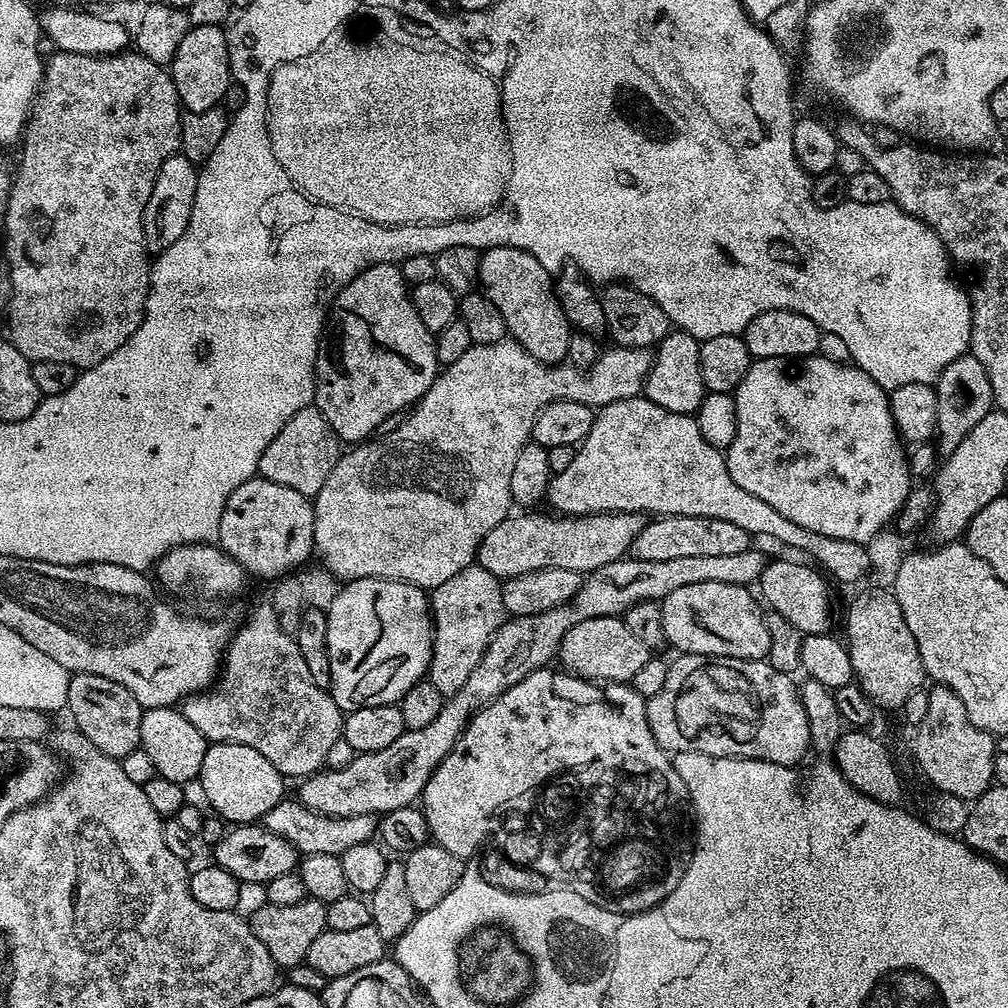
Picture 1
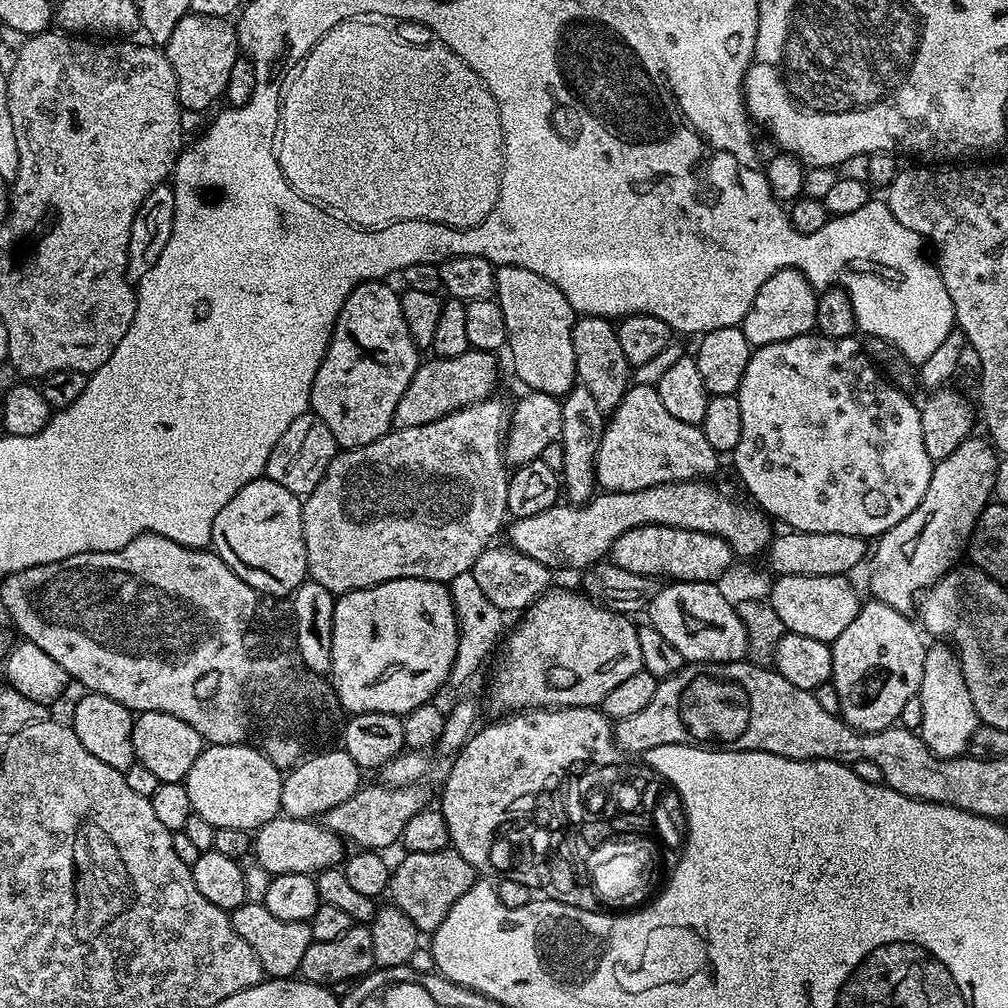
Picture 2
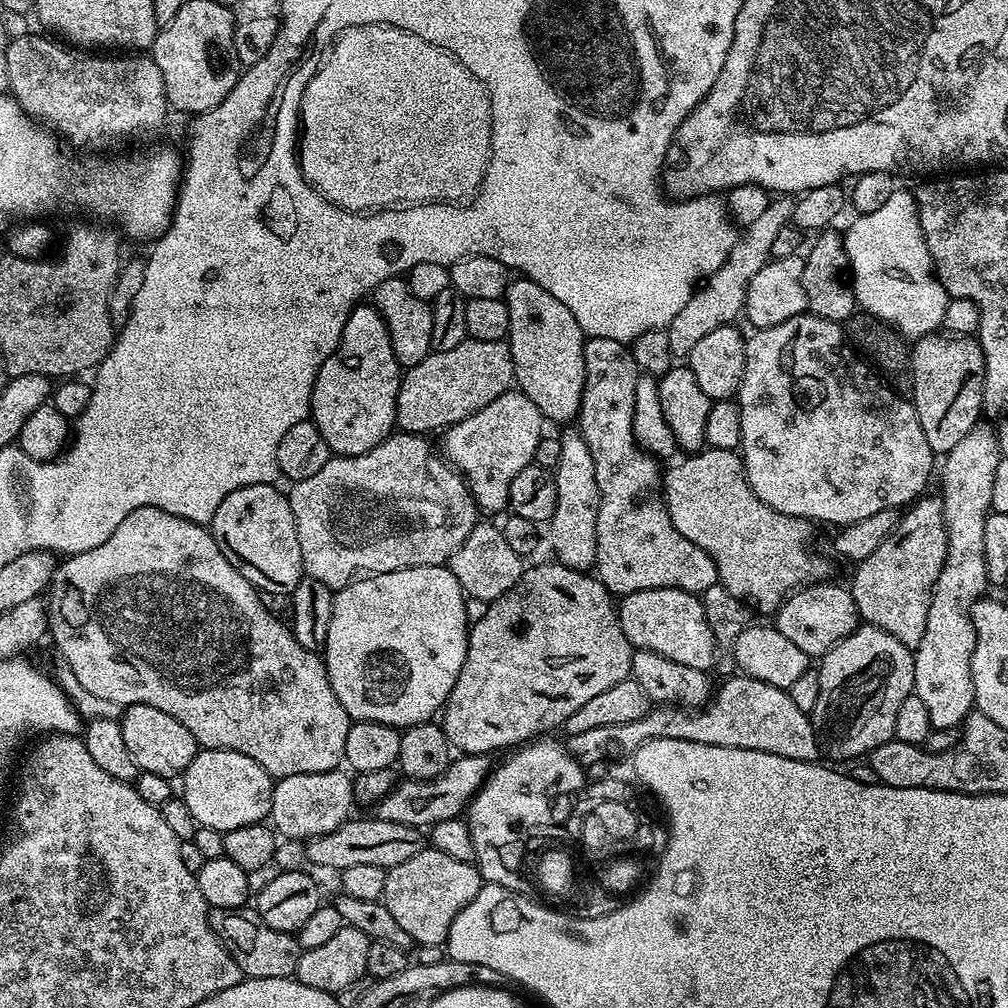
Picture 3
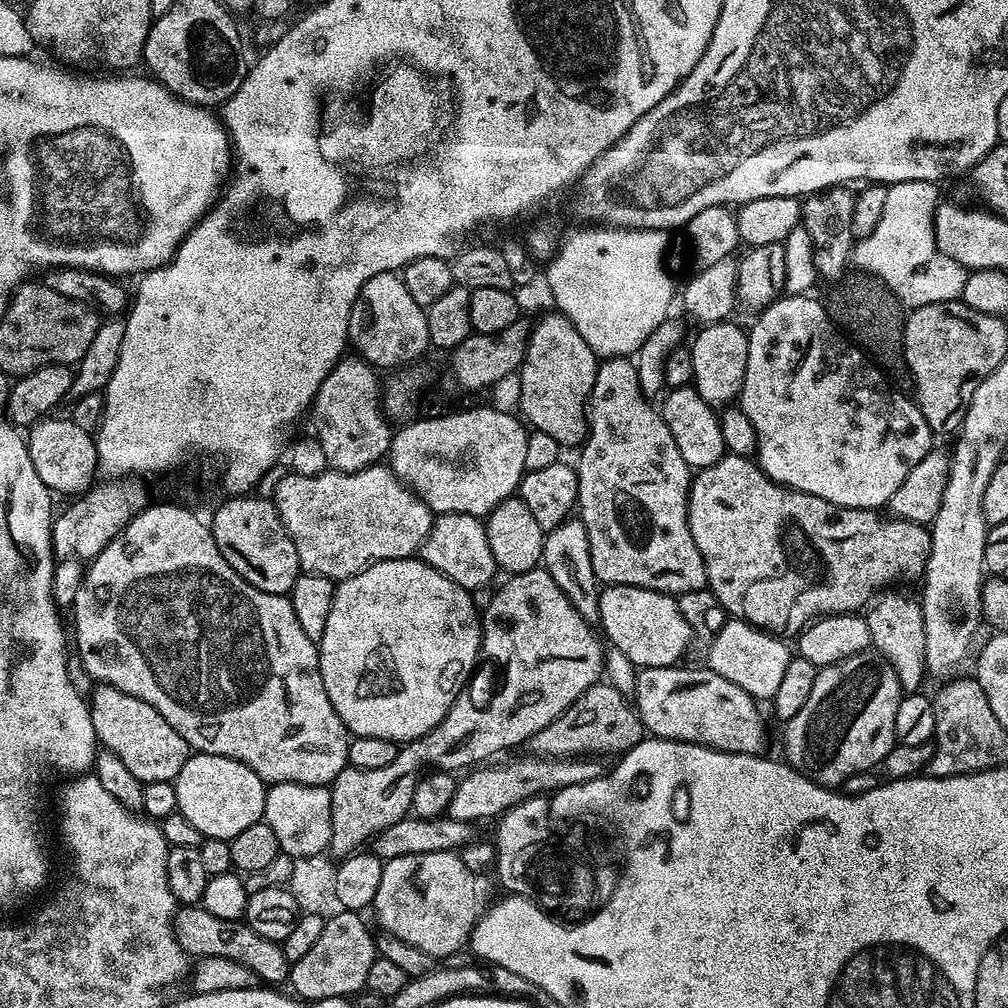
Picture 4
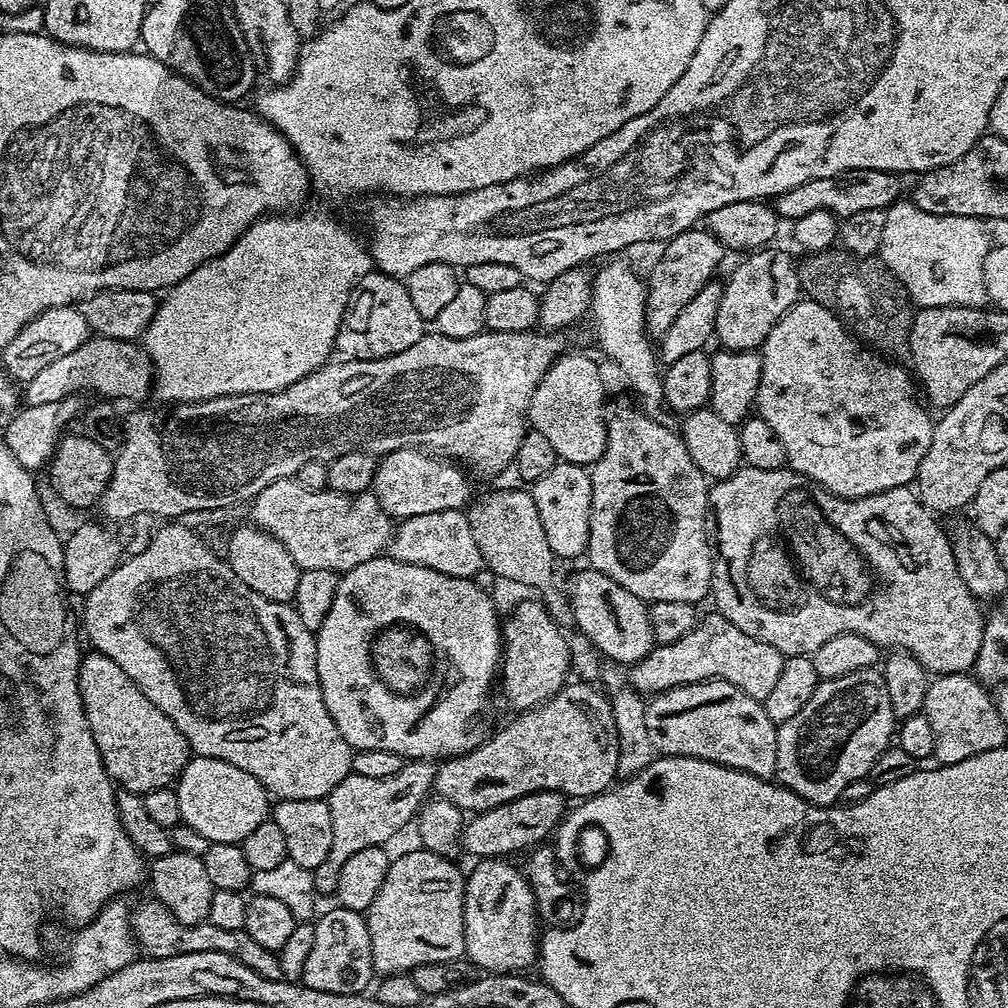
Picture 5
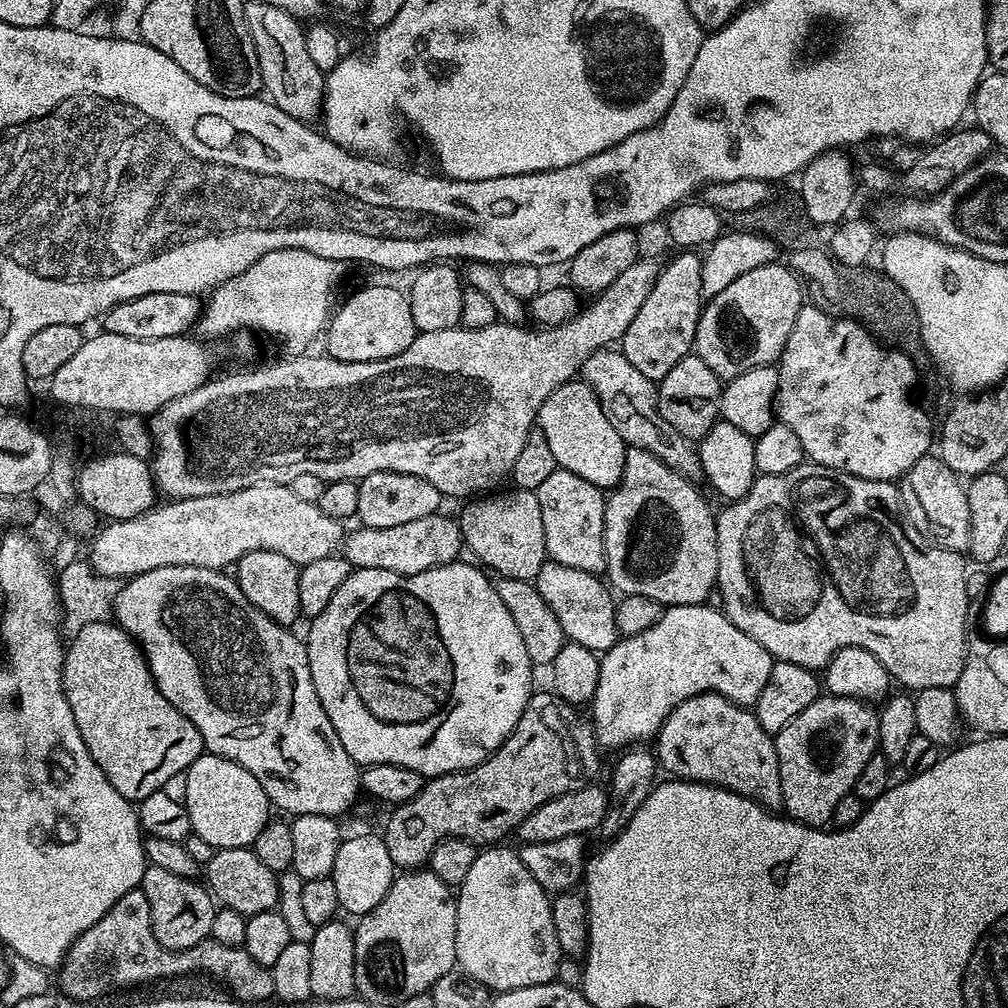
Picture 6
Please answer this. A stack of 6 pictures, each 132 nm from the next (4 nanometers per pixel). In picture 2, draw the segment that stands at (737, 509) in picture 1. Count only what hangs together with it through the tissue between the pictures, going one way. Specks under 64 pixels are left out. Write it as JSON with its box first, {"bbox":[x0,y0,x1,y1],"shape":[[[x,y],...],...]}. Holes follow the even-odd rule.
{"bbox":[596,383,720,492],"shape":[[[633,383],[604,425],[596,458],[596,483],[605,492],[629,492],[683,480],[703,481],[712,478],[720,460],[700,425],[678,422],[666,410],[656,387]]]}

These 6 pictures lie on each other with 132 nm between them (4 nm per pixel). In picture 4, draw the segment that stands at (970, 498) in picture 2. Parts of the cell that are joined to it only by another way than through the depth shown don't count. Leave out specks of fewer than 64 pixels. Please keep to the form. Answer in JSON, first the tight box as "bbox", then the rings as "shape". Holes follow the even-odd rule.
{"bbox":[866,590,926,693],"shape":[[[884,590],[871,601],[866,612],[866,623],[870,626],[872,648],[894,666],[898,682],[905,693],[921,691],[920,683],[926,680],[924,655],[926,654],[926,626],[922,618],[919,599],[904,592]]]}

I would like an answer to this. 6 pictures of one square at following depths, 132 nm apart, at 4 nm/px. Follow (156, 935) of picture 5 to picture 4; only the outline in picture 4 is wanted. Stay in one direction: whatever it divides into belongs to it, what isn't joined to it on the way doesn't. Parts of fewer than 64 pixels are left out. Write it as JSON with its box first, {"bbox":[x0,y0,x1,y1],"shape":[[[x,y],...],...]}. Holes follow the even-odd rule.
{"bbox":[176,906,290,986],"shape":[[[184,906],[176,913],[176,937],[184,952],[189,957],[230,958],[230,962],[238,962],[246,966],[268,986],[280,986],[290,976],[290,962],[286,958],[283,947],[270,938],[262,938],[244,920],[227,920],[210,914],[203,906]]]}

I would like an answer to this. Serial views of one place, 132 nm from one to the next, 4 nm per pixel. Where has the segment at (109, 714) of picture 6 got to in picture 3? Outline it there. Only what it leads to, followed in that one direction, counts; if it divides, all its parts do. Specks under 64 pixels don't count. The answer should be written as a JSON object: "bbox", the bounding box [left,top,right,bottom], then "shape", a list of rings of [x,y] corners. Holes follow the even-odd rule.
{"bbox":[119,704,198,778],"shape":[[[129,704],[123,712],[124,716],[119,717],[122,738],[137,769],[169,778],[183,777],[198,751],[194,734],[190,734],[190,730],[186,730],[186,726],[178,722],[178,718],[170,718],[170,714],[165,714],[163,710],[154,710],[154,706]]]}

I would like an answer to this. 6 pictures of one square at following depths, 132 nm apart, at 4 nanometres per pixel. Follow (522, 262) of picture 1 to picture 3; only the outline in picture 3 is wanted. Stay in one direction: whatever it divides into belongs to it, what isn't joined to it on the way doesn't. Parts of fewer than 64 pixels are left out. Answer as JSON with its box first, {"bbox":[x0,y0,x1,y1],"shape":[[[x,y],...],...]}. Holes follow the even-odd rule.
{"bbox":[506,278,584,421],"shape":[[[527,278],[513,279],[509,283],[506,299],[510,310],[510,330],[506,341],[513,356],[515,387],[524,392],[534,406],[538,406],[545,421],[571,421],[579,413],[584,393],[584,332],[578,322],[574,322],[574,314],[570,314],[570,310],[566,310],[566,306],[562,306],[562,302],[558,302],[550,290],[542,290],[538,282]]]}

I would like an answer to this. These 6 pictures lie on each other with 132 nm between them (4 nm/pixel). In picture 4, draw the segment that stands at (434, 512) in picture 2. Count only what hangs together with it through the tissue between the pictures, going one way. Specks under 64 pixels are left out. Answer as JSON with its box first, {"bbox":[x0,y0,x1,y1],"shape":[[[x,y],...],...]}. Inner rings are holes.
{"bbox":[274,463,432,582],"shape":[[[383,463],[357,472],[329,470],[317,476],[287,475],[276,484],[274,503],[294,542],[294,550],[298,550],[301,573],[318,574],[339,582],[383,560],[415,557],[432,529],[432,509]]]}

